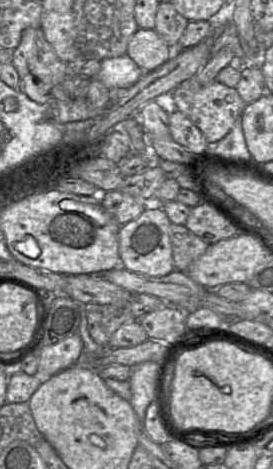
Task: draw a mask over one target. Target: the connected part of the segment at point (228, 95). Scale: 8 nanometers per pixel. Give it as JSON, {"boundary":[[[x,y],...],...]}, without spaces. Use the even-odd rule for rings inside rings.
{"boundary":[[[195,76],[182,82],[172,92],[172,95],[177,110],[184,113],[191,120],[203,133],[209,144],[215,144],[229,133],[236,119],[241,117],[246,106],[236,88],[229,88],[216,80],[202,86],[195,80]]]}

